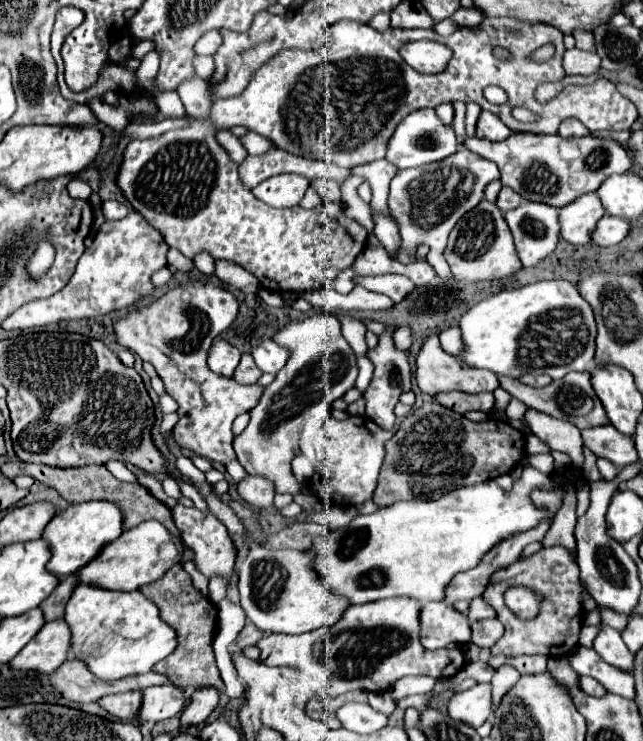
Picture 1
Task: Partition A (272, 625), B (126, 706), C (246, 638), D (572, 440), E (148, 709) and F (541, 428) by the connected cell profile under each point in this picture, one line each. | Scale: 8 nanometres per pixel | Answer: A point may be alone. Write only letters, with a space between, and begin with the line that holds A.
A
B
C
D F
E

